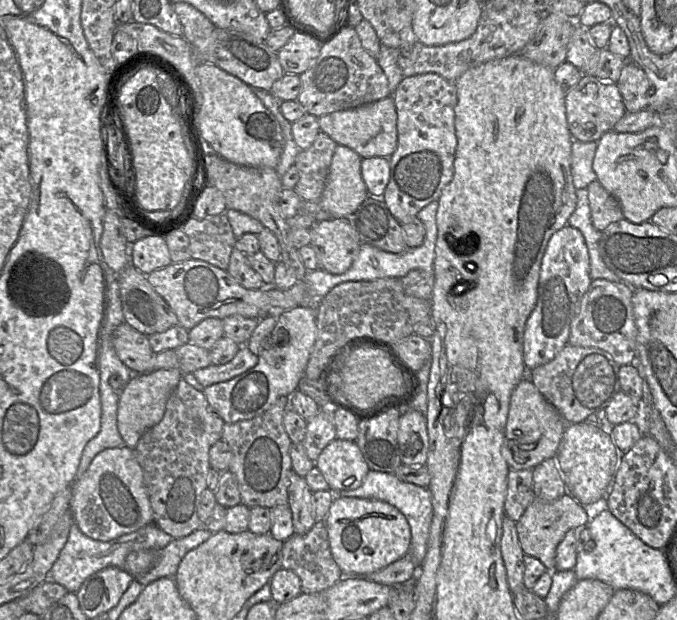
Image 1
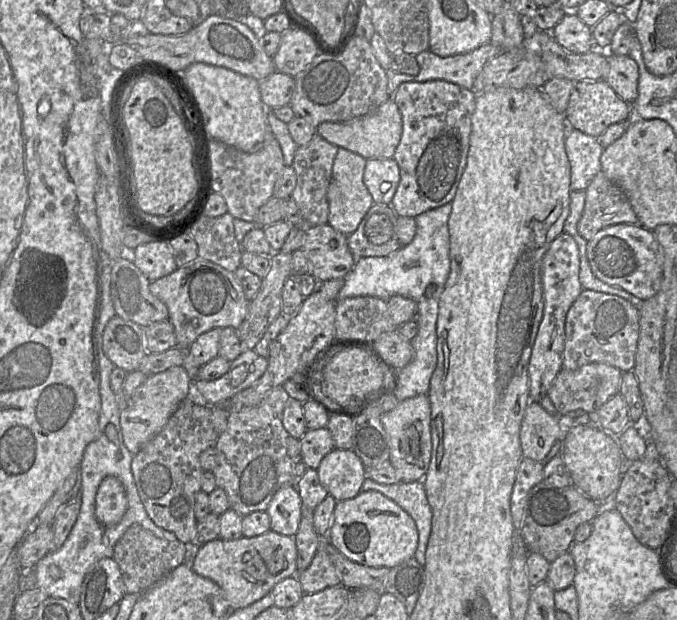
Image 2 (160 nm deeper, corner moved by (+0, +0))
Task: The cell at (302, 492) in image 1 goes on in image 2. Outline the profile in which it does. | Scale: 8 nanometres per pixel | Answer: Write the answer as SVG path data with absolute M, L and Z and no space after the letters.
M302 506L299 529L293 537L297 548L297 571L310 566L320 544L321 537L314 529L313 512Z

